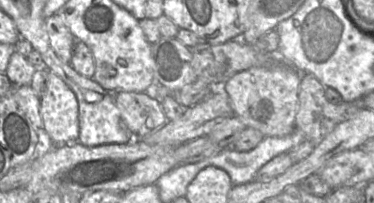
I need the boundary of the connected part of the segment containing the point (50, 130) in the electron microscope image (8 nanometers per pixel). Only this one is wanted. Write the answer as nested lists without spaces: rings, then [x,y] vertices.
[[[48,71],[48,87],[41,98],[40,114],[44,131],[54,145],[78,142],[79,104],[71,88]]]

